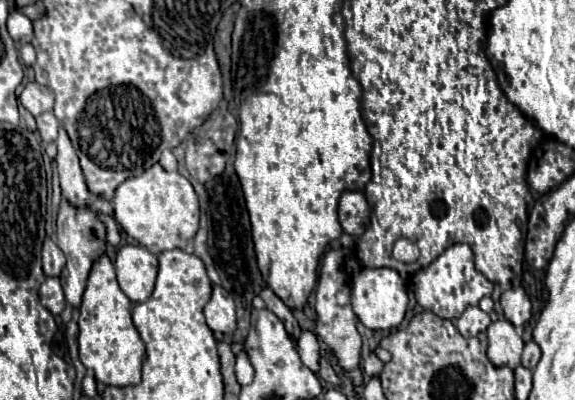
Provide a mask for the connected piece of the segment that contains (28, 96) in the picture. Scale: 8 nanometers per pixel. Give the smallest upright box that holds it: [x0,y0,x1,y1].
[19,81,55,117]

